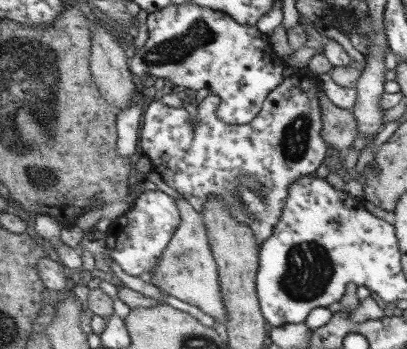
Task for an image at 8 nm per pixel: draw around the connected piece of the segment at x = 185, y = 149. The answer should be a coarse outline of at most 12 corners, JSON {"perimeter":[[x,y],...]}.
{"perimeter":[[299,69],[233,126],[219,98],[145,106],[140,149],[201,213],[270,237],[313,173],[320,81]]}

